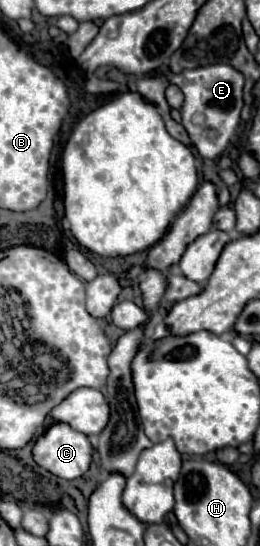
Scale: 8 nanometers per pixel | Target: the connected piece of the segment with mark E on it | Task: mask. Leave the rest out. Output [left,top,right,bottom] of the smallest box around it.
[172,63,244,159]

